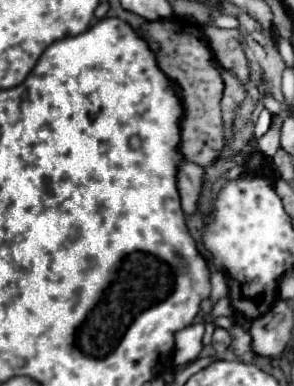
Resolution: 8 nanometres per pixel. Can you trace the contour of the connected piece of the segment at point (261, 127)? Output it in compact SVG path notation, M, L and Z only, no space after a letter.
M264 108L261 111L254 126L255 138L260 138L269 130L269 127L271 125L271 119L272 119L272 114L266 108Z

